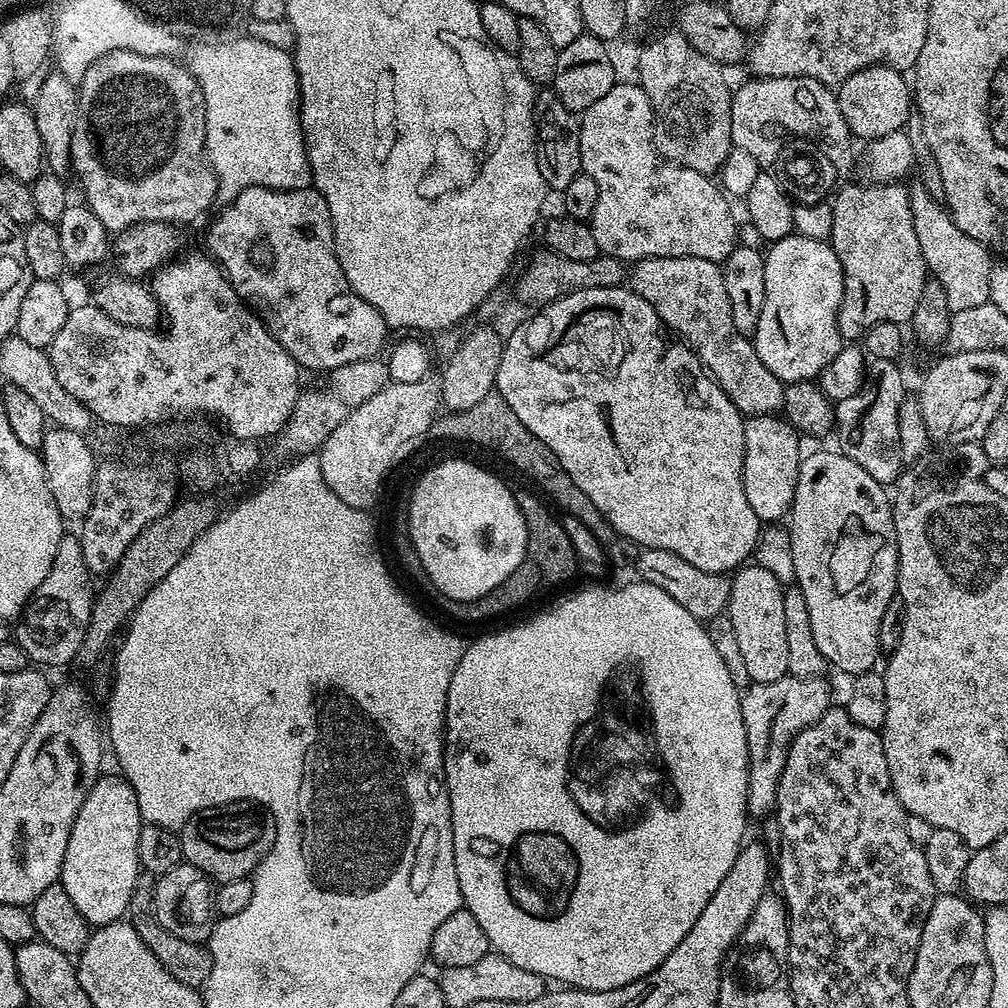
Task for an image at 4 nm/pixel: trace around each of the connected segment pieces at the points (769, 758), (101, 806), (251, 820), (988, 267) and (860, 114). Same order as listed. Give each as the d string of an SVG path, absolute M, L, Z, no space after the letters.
M793 676L778 678L778 682L752 684L740 697L742 722L746 726L748 743L748 814L771 817L776 811L778 786L786 766L788 748L833 703L828 693L827 679Z
M107 776L89 790L74 818L59 878L74 906L92 926L112 924L129 911L136 880L142 873L138 858L138 834L142 827L138 798L123 776Z
M239 800L217 808L207 808L188 819L179 829L180 854L187 863L202 870L213 882L251 877L264 856L274 846L276 823L267 808Z
M922 185L908 188L910 214L914 218L914 234L918 234L918 246L922 246L922 258L929 273L946 290L949 313L970 310L990 300L990 274L994 267L993 253L984 244L974 242L970 234L962 234L952 220L947 207L936 200Z
M872 64L868 68L858 70L854 74L850 74L850 78L846 78L838 86L836 92L836 101L842 110L842 118L846 118L846 126L853 137L864 139L864 142L871 142L882 138L886 134L894 134L901 131L905 127L904 123L911 117L914 112L914 96L910 91L910 84L906 81L905 73L899 72L897 68L887 68L884 64Z

